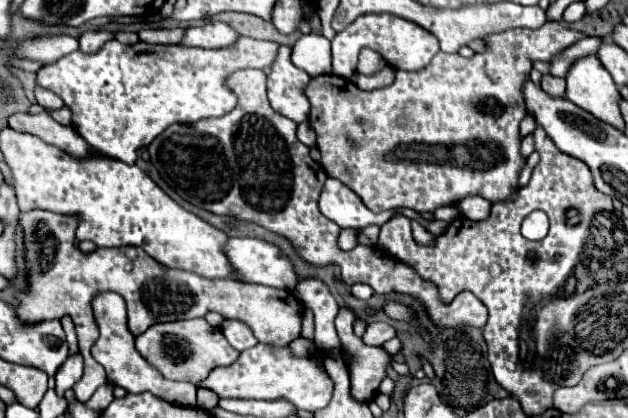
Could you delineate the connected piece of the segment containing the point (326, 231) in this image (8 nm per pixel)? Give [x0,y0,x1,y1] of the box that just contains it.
[148,70,488,328]

